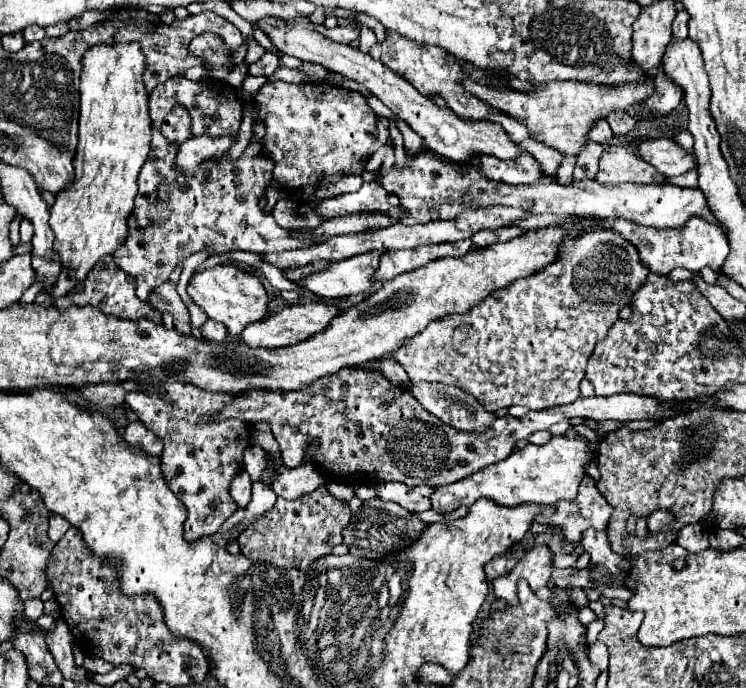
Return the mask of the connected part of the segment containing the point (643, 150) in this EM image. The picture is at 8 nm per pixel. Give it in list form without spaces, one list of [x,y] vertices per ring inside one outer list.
[[[670,138],[644,140],[638,146],[638,154],[664,176],[682,176],[682,174],[698,168],[696,154],[684,150]]]

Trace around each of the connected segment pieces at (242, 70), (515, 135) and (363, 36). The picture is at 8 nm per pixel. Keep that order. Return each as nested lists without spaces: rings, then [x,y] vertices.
[[[246,62],[241,63],[239,66],[232,70],[232,74],[230,74],[230,78],[228,79],[228,83],[233,88],[239,88],[242,85],[242,82],[248,73],[248,66]]]
[[[488,116],[485,119],[500,124],[508,132],[510,139],[516,143],[524,139],[535,140],[528,128],[515,119],[507,116]]]
[[[361,26],[359,41],[360,41],[359,50],[362,51],[363,53],[368,53],[370,48],[375,43],[377,43],[377,38],[371,29]]]

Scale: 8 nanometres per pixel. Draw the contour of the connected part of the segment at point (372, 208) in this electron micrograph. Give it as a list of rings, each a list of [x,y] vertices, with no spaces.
[[[366,182],[358,192],[352,194],[340,194],[330,200],[324,200],[318,206],[318,214],[324,218],[336,218],[344,214],[354,214],[354,212],[386,212],[386,206],[396,206],[400,204],[398,196],[388,192],[382,184],[378,182]]]

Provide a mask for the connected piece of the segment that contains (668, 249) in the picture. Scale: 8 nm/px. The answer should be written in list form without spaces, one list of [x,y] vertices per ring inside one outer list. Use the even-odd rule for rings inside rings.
[[[588,218],[594,220],[594,224],[598,224],[600,228],[608,228],[608,230],[616,230],[622,236],[626,236],[626,240],[630,240],[638,252],[640,252],[640,260],[644,264],[648,264],[648,268],[654,274],[660,276],[668,276],[674,268],[686,268],[690,272],[700,272],[702,268],[712,268],[712,270],[720,270],[726,256],[730,254],[730,244],[726,234],[722,234],[720,228],[708,224],[706,220],[700,218],[692,218],[686,222],[686,226],[674,230],[674,228],[646,228],[646,226],[638,226],[638,224],[630,224],[628,220],[612,220],[612,218]]]

